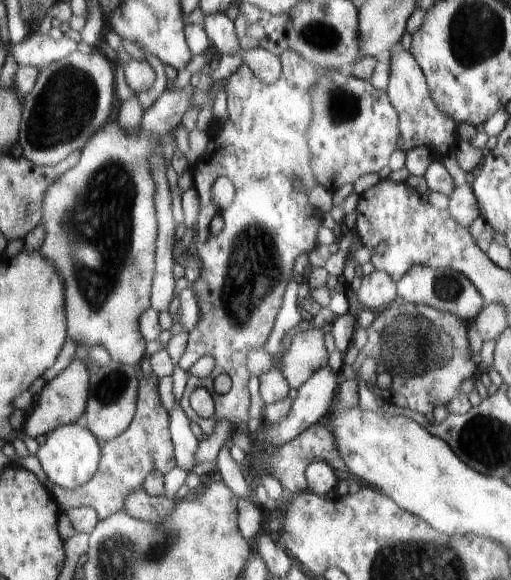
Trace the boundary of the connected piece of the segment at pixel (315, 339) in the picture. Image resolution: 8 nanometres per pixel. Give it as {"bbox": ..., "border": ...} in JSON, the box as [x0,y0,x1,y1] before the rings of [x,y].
{"bbox":[280,327,328,388],"border":[[[311,327],[297,333],[290,348],[280,355],[281,371],[290,388],[300,388],[319,368],[328,365],[324,331]]]}

